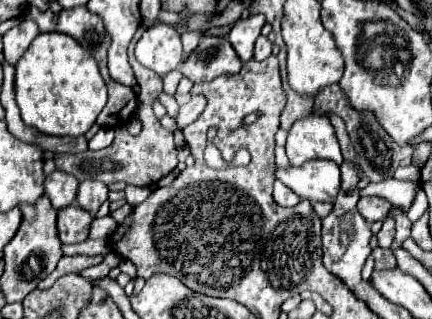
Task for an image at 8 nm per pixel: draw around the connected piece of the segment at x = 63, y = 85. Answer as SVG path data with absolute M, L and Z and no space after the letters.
M58 32L38 34L16 66L16 104L26 126L50 136L82 136L106 104L106 84L96 60L74 38Z

